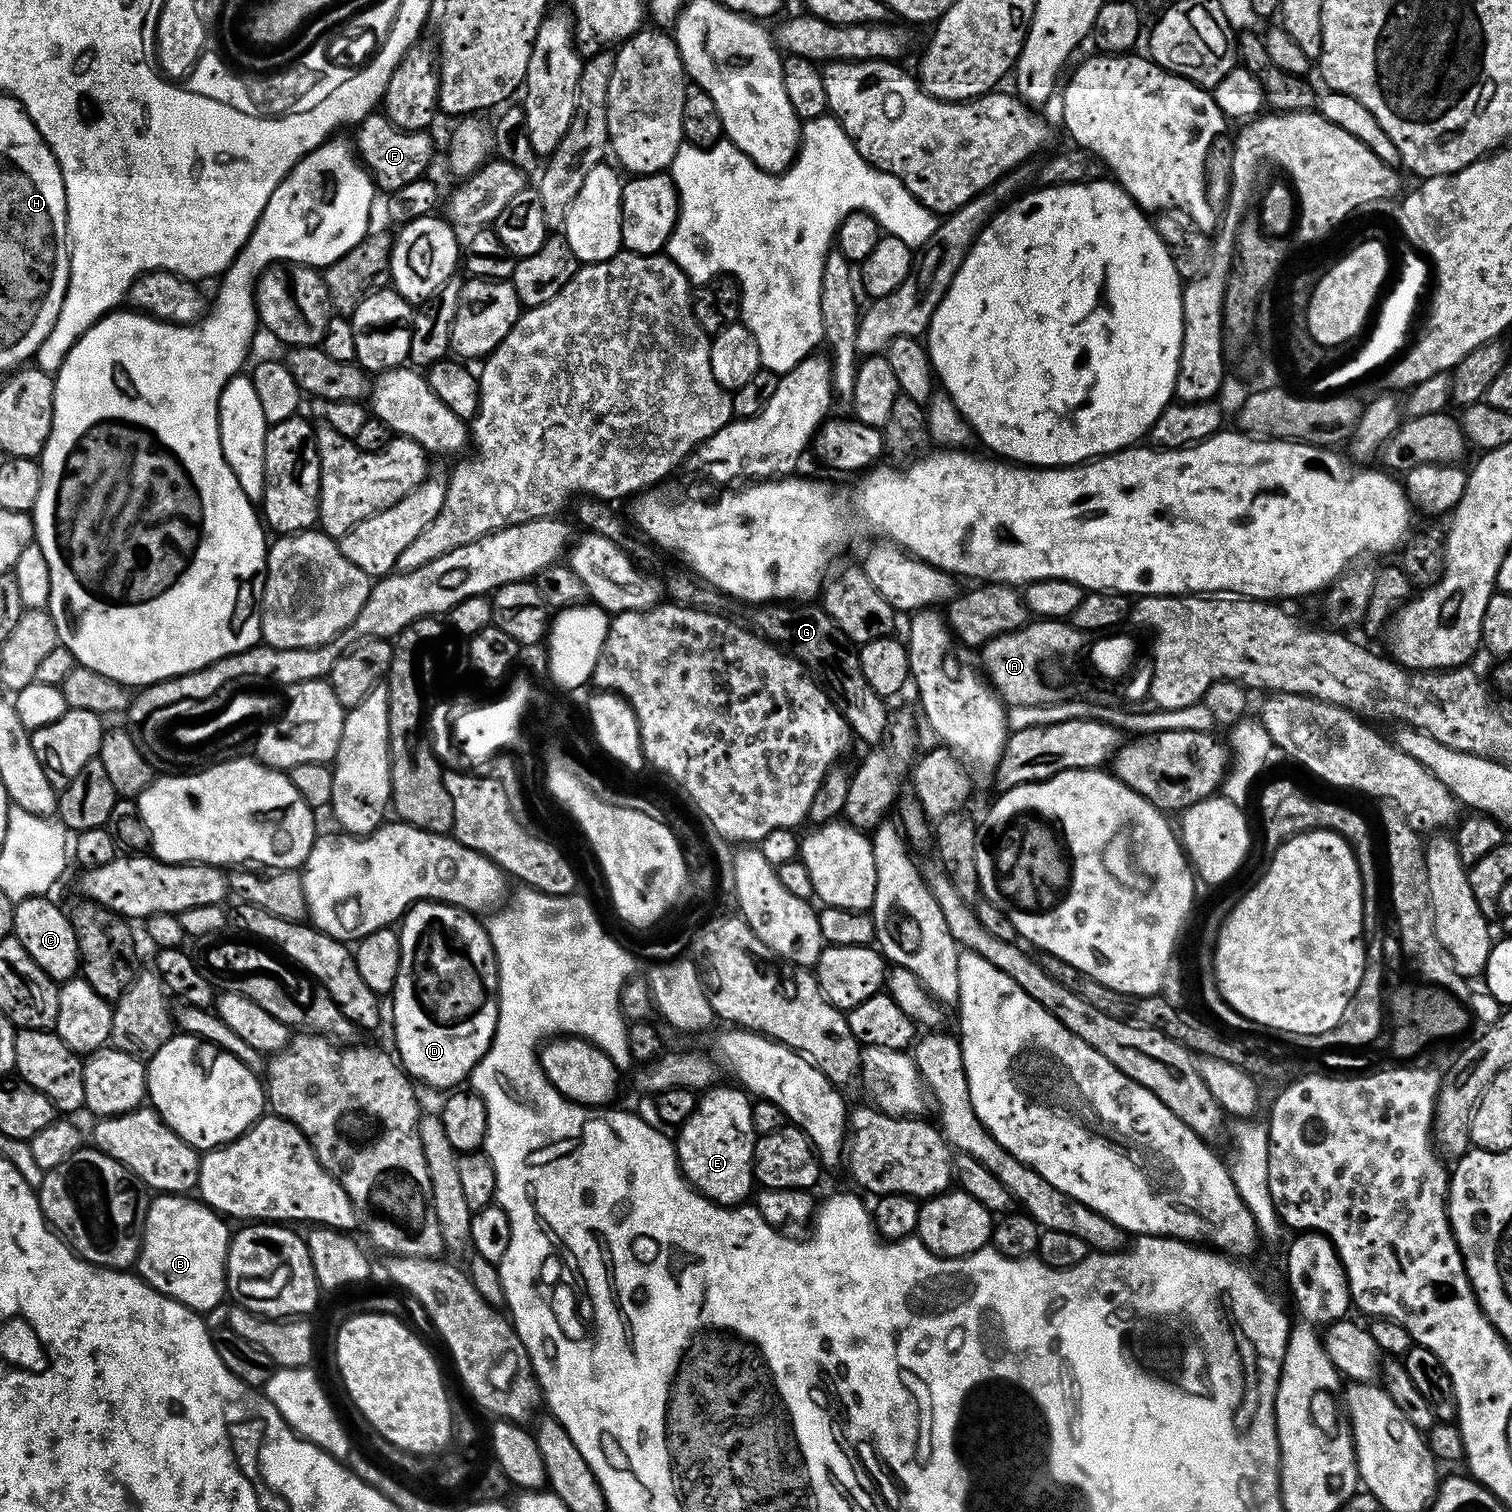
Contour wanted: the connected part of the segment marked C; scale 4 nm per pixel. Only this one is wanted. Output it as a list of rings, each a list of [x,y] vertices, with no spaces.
[[[43,895],[15,901],[12,931],[16,943],[47,974],[49,980],[68,982],[80,971],[78,938],[74,934],[74,926],[68,921],[67,911],[48,899],[52,898]]]

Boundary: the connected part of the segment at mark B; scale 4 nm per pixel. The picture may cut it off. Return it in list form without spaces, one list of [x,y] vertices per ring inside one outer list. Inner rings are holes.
[[[156,1194],[148,1201],[144,1234],[140,1238],[140,1259],[138,1275],[154,1290],[171,1300],[177,1300],[187,1308],[201,1314],[209,1314],[224,1300],[228,1278],[228,1241],[230,1228],[227,1228],[225,1217],[212,1211],[199,1199],[193,1200],[184,1194]]]

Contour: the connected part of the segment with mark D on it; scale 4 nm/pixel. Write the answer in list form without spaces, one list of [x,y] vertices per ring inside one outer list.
[[[486,994],[484,1002],[478,1006],[478,1010],[466,1012],[466,1016],[454,1018],[450,1022],[440,1022],[430,1018],[420,1018],[424,1026],[418,1026],[416,1022],[408,1024],[408,1020],[402,1016],[398,1022],[398,1014],[390,1014],[390,1030],[396,1039],[396,1052],[399,1063],[413,1081],[421,1080],[432,1088],[455,1089],[469,1079],[476,1063],[488,1053],[492,1039],[496,1033],[496,1023],[500,1013],[500,1002],[494,1002],[494,996]]]

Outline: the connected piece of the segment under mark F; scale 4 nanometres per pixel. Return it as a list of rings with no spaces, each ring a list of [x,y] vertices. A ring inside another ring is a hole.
[[[373,114],[359,125],[360,148],[358,156],[366,165],[375,183],[385,194],[402,190],[406,182],[414,182],[425,175],[428,163],[432,160],[432,140],[427,131],[405,132],[388,121],[383,114]]]

